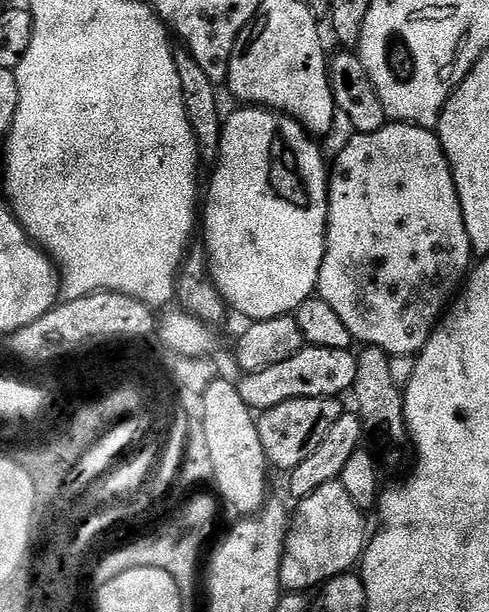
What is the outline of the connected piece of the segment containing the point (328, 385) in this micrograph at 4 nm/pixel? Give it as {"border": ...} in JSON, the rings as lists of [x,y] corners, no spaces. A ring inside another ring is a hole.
{"border":[[[305,344],[294,359],[285,359],[283,363],[274,363],[274,367],[265,367],[262,371],[243,374],[236,381],[238,395],[242,395],[242,403],[254,411],[263,411],[270,407],[278,407],[278,403],[286,403],[290,399],[306,399],[307,397],[339,397],[340,393],[353,388],[358,370],[357,354],[352,349],[331,349],[330,347],[314,347]]]}

